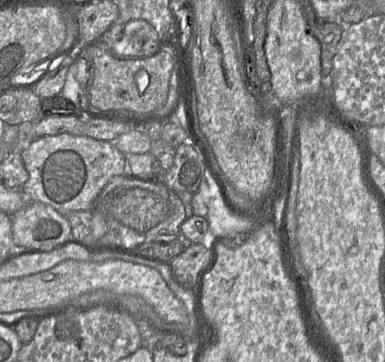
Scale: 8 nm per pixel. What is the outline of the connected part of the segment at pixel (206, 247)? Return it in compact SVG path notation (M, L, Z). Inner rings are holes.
M207 240L207 242L195 243L184 248L183 252L173 258L169 263L174 279L183 287L191 289L201 271L212 261L213 250L212 242L216 240Z

